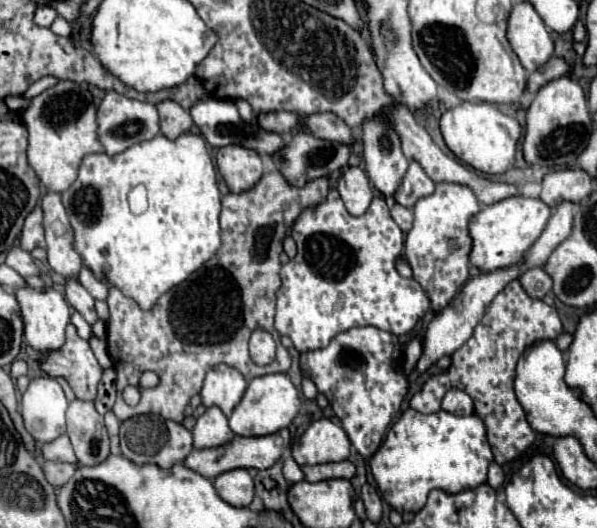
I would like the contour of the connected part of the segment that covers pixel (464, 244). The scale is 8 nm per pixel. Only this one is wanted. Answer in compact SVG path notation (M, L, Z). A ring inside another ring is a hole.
M438 182L434 194L420 198L414 206L414 226L406 234L404 256L414 272L414 280L426 290L434 312L446 308L470 276L472 238L468 222L478 210L476 194L464 184L452 182Z

